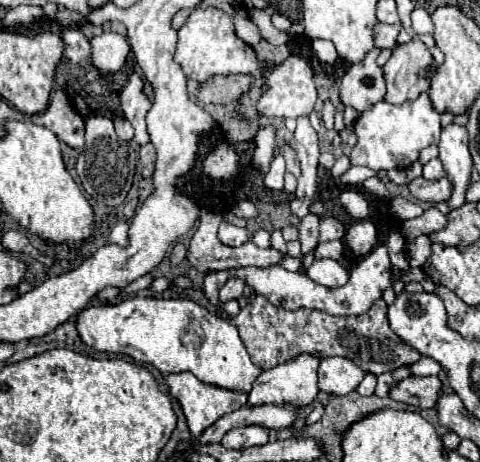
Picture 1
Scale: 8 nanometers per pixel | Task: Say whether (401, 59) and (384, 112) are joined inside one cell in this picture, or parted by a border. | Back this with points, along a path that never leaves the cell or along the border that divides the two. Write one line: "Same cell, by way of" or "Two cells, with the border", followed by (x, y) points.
Two cells, with the border (384, 100), (387, 103), (391, 103), (391, 105), (399, 106), (403, 105), (405, 101), (415, 100), (421, 93), (428, 92)

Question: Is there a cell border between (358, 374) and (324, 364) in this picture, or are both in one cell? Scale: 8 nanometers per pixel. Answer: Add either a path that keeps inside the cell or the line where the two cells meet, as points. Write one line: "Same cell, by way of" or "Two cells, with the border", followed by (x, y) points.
Same cell, by way of (340, 379)

